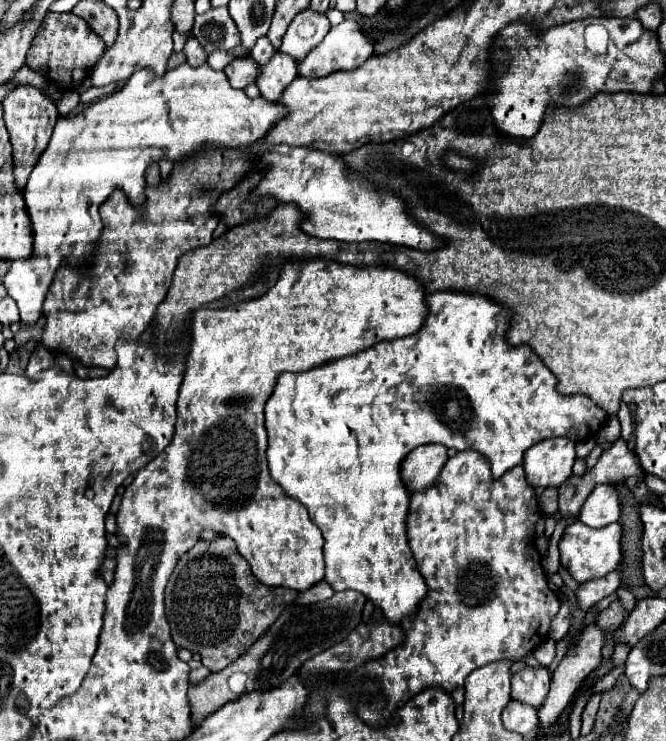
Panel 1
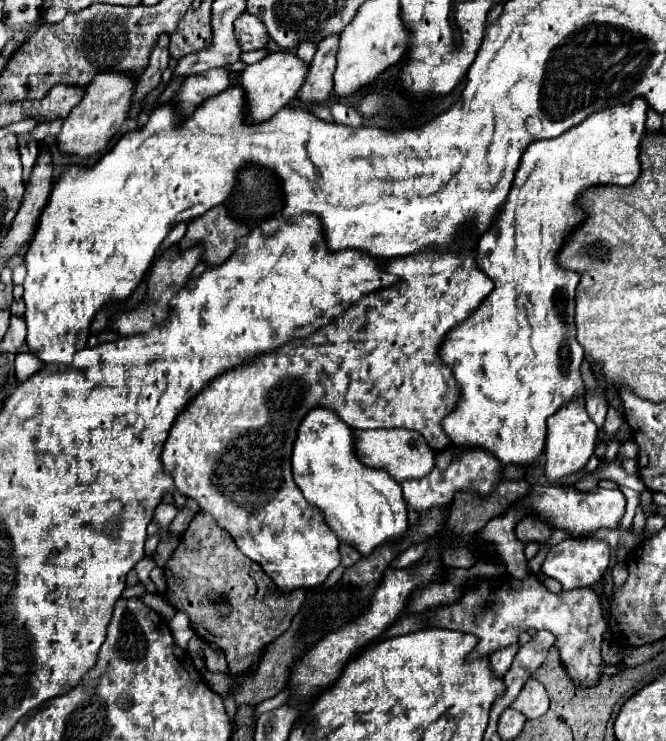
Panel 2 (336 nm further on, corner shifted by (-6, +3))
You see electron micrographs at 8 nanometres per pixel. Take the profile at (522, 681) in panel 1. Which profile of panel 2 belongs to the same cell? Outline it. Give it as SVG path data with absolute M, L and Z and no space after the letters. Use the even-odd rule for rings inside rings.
M530 678L524 684L518 698L512 702L512 708L522 712L526 718L538 718L538 716L546 714L546 710L548 710L546 688L536 678Z

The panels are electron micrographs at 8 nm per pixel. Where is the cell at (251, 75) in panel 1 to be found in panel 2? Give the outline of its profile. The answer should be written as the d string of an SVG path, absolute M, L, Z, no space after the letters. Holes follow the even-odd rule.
M212 68L208 72L194 74L178 90L180 104L184 104L184 108L194 108L196 104L200 104L200 100L216 96L230 84L232 84L232 72L226 68Z

